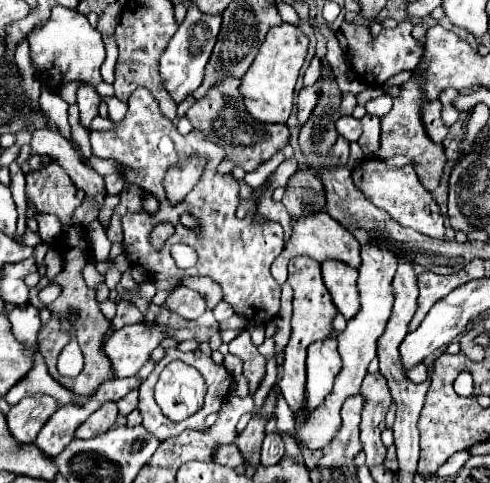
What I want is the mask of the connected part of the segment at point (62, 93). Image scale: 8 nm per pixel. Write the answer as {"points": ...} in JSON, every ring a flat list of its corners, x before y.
{"points":[[69,82,68,84,64,84,62,88,57,90,57,94,69,105,74,104,74,100,76,99,76,90,78,86,81,86,83,82]]}

